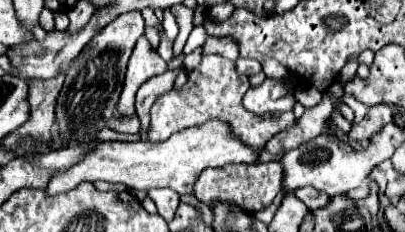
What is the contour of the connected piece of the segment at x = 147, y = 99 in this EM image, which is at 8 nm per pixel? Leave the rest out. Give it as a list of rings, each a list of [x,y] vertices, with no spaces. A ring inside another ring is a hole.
[[[179,69],[177,71],[165,71],[163,75],[151,77],[149,81],[145,81],[139,87],[135,109],[137,109],[137,117],[141,121],[141,131],[139,131],[141,137],[147,137],[147,131],[149,131],[149,109],[153,105],[153,99],[157,99],[157,95],[165,93],[165,89],[173,87],[177,73],[179,73]]]

